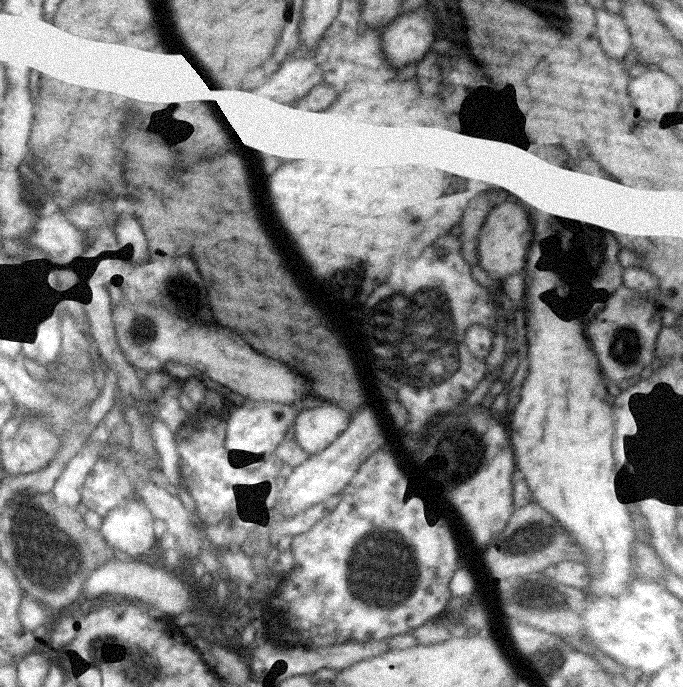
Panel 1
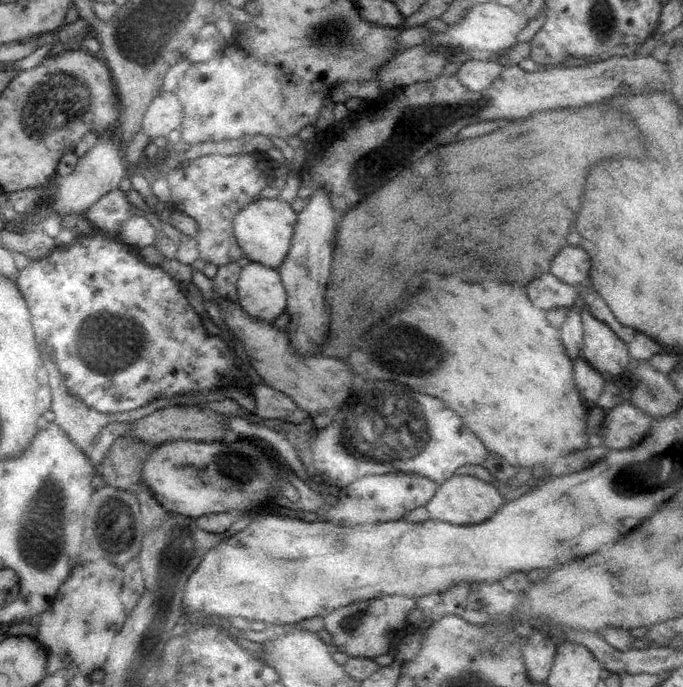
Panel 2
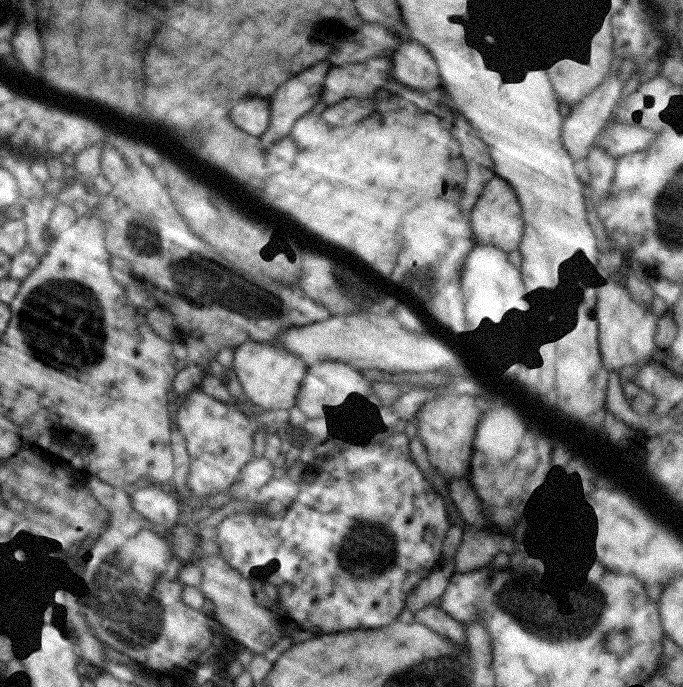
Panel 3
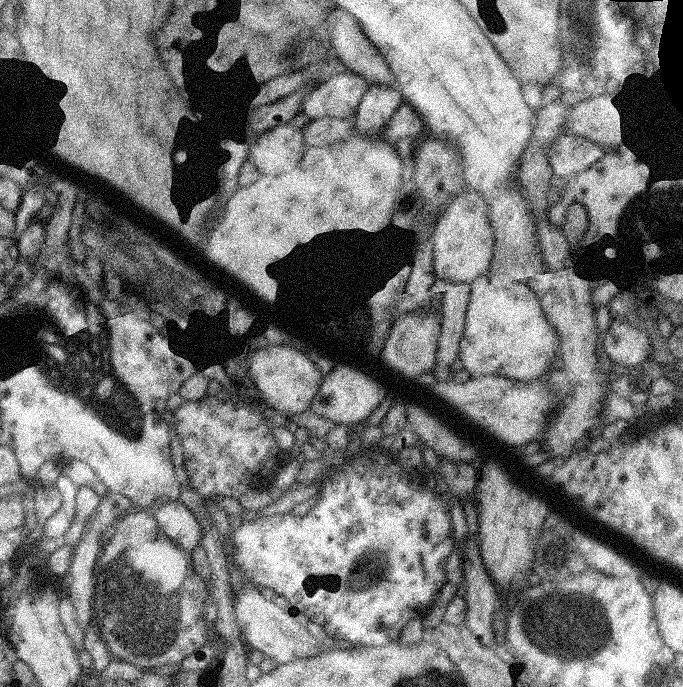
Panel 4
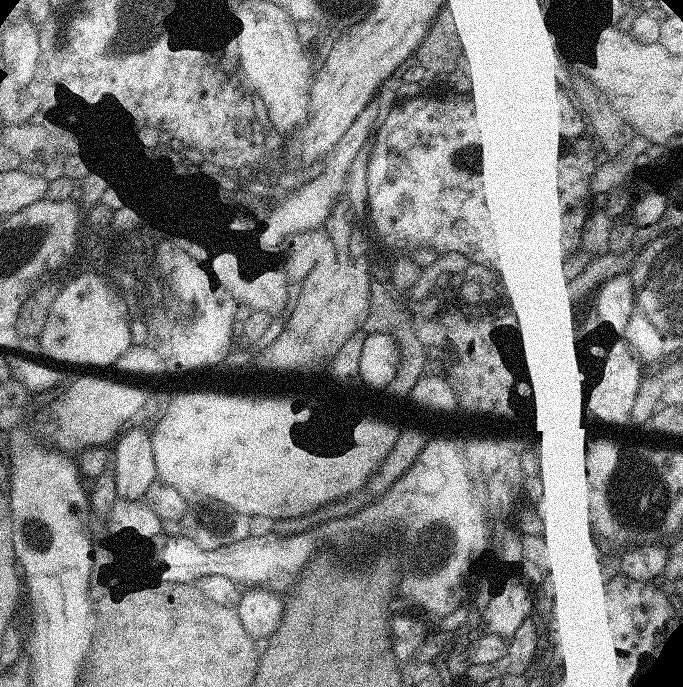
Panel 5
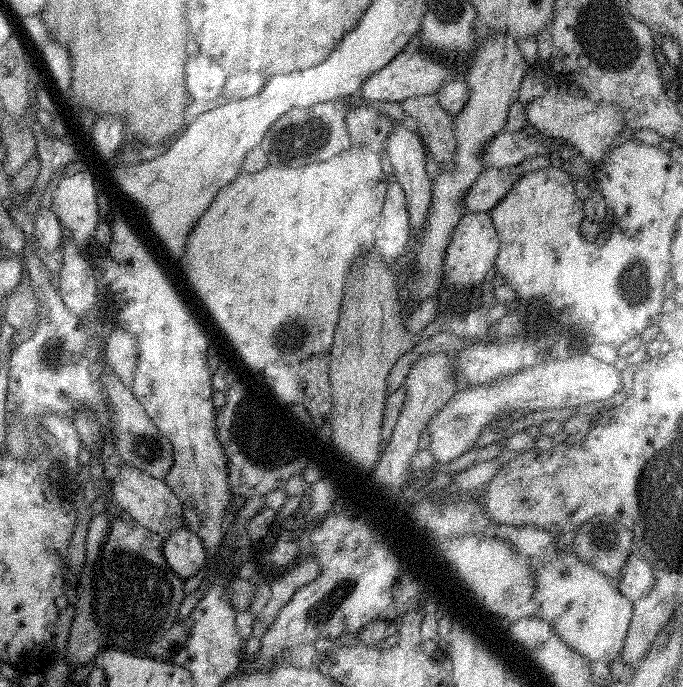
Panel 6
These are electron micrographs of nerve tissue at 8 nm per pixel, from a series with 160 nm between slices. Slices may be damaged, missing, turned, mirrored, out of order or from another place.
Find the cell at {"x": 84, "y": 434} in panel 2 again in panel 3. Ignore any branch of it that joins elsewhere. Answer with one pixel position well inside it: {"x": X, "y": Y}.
{"x": 433, "y": 588}

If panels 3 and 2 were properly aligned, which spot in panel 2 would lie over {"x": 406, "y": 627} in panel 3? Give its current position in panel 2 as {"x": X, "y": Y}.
{"x": 27, "y": 379}

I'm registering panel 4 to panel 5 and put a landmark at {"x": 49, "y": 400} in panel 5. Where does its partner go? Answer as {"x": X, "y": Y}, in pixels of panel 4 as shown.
{"x": 491, "y": 136}

